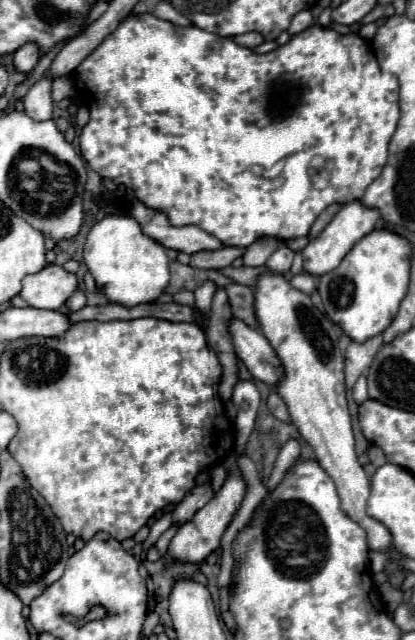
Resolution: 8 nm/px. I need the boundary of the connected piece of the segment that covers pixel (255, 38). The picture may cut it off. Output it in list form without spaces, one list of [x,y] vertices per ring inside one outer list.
[[[247,32],[247,34],[241,34],[241,36],[235,36],[233,38],[237,44],[245,46],[245,48],[257,48],[259,44],[263,44],[263,36],[259,32]]]

